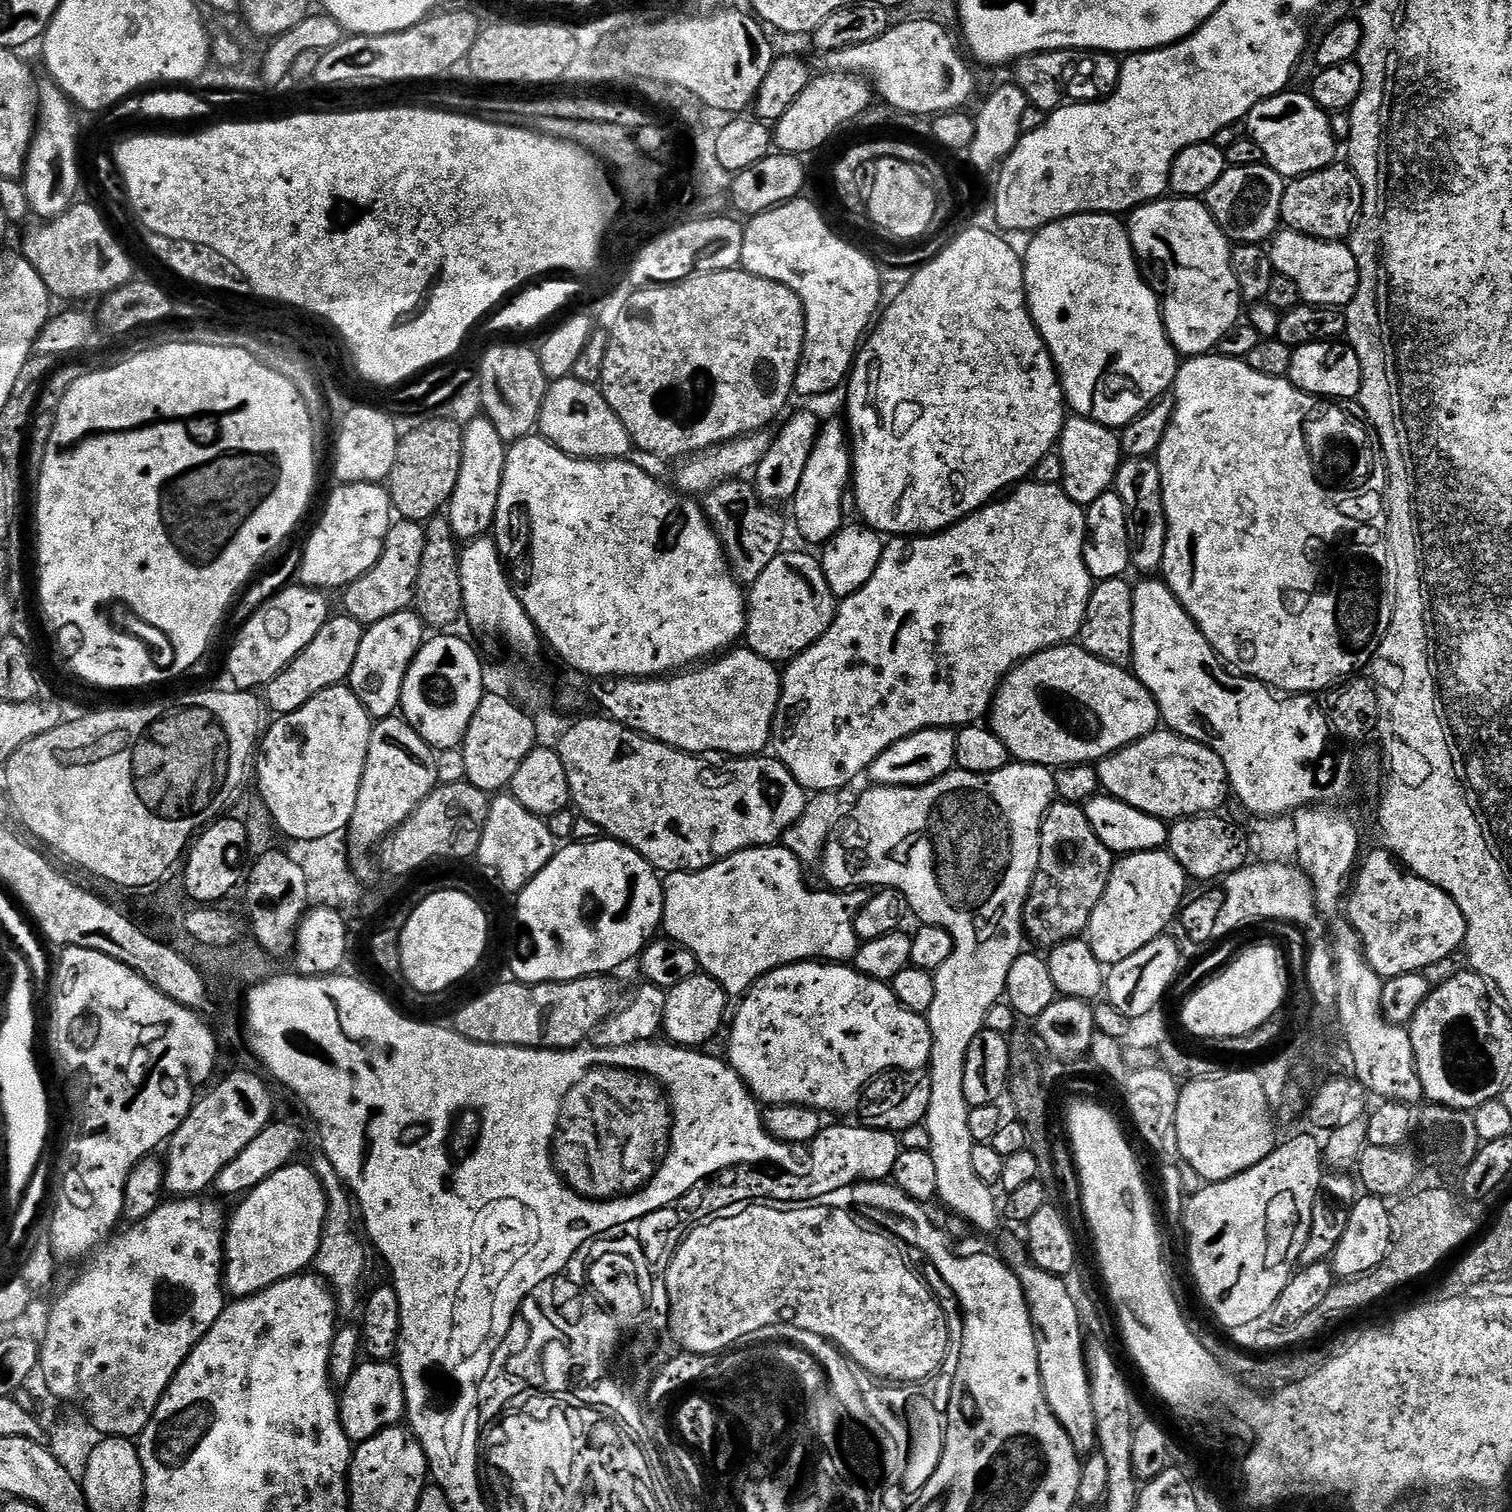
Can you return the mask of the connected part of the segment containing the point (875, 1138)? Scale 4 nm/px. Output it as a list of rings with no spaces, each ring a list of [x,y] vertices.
[[[832,1124],[824,1126],[810,1143],[812,1167],[808,1172],[812,1180],[812,1192],[840,1194],[843,1188],[865,1182],[884,1182],[891,1177],[894,1162],[898,1162],[901,1141],[897,1133],[878,1130],[871,1126],[859,1128],[856,1124]]]

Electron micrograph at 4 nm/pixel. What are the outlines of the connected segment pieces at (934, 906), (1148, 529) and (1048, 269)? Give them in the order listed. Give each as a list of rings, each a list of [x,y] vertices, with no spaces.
[[[1009,762],[1005,768],[1002,770],[994,770],[990,774],[970,774],[969,772],[962,772],[959,770],[953,770],[947,772],[942,778],[938,778],[934,782],[930,782],[929,784],[923,784],[922,786],[914,786],[913,788],[882,788],[879,786],[872,786],[869,787],[869,792],[861,791],[859,793],[859,800],[857,804],[854,806],[854,810],[849,816],[845,817],[843,821],[833,831],[831,832],[831,836],[825,842],[824,853],[822,855],[822,859],[819,861],[818,868],[820,868],[820,872],[824,875],[824,880],[829,889],[835,890],[837,892],[847,893],[849,890],[856,890],[852,888],[860,888],[863,884],[876,884],[872,885],[875,886],[877,889],[882,888],[893,888],[894,891],[900,892],[904,896],[905,902],[907,902],[911,915],[914,917],[917,916],[920,919],[919,923],[921,925],[925,924],[933,924],[934,926],[938,926],[939,928],[944,928],[950,934],[950,938],[954,938],[954,950],[950,954],[950,958],[946,958],[946,962],[942,962],[942,966],[936,973],[934,973],[936,978],[936,985],[934,986],[934,1006],[930,1006],[930,1010],[926,1014],[926,1019],[928,1021],[928,1029],[932,1032],[932,1052],[931,1058],[929,1060],[929,1067],[928,1067],[928,1083],[931,1086],[931,1094],[930,1094],[930,1107],[927,1110],[927,1118],[925,1120],[924,1125],[926,1126],[928,1132],[930,1132],[931,1138],[931,1148],[929,1150],[931,1154],[931,1158],[934,1160],[934,1166],[937,1167],[937,1183],[938,1183],[938,1190],[936,1191],[937,1199],[940,1202],[944,1202],[948,1209],[952,1210],[954,1213],[962,1216],[964,1219],[972,1222],[973,1226],[978,1228],[982,1232],[992,1232],[994,1231],[1000,1224],[1000,1216],[998,1214],[998,1208],[996,1206],[996,1198],[993,1194],[995,1192],[993,1187],[989,1184],[982,1182],[981,1178],[978,1177],[978,1174],[974,1171],[974,1166],[971,1165],[971,1155],[973,1153],[973,1146],[974,1142],[970,1135],[970,1124],[969,1124],[969,1110],[970,1107],[966,1102],[965,1090],[963,1087],[963,1079],[965,1078],[965,1060],[966,1054],[969,1052],[970,1044],[974,1042],[974,1038],[979,1032],[985,1031],[984,1023],[986,1022],[986,1014],[990,1014],[990,1006],[994,1006],[995,1004],[1001,1003],[1005,999],[1007,990],[1008,990],[1008,979],[1010,978],[1010,966],[1014,966],[1014,958],[1018,958],[1021,954],[1022,949],[1025,947],[1026,944],[1026,933],[1024,930],[1024,907],[1026,906],[1026,902],[1028,901],[1028,896],[1032,893],[1032,883],[1034,882],[1034,878],[1036,877],[1036,871],[1038,870],[1038,862],[1040,861],[1040,827],[1042,826],[1042,822],[1044,821],[1044,816],[1048,812],[1049,806],[1054,803],[1054,797],[1056,796],[1056,777],[1054,775],[1053,769],[1050,768],[1043,768],[1040,764],[1021,764],[1019,762]]]
[[[1133,456],[1121,459],[1114,491],[1120,495],[1126,506],[1128,541],[1130,542],[1130,558],[1132,559],[1131,567],[1144,572],[1140,574],[1159,573],[1164,567],[1168,519],[1164,513],[1162,478],[1155,459],[1134,458]]]
[[[1085,214],[1083,216],[1067,216],[1064,220],[1056,220],[1053,224],[1039,229],[1031,237],[1028,244],[1028,253],[1023,253],[1024,262],[1024,292],[1028,295],[1028,311],[1032,314],[1032,320],[1044,339],[1044,345],[1052,355],[1060,374],[1060,383],[1064,386],[1064,398],[1067,407],[1077,416],[1086,416],[1088,419],[1098,422],[1102,426],[1113,430],[1122,430],[1134,418],[1138,418],[1150,405],[1161,396],[1169,395],[1170,389],[1176,383],[1176,369],[1178,367],[1178,353],[1168,341],[1168,331],[1164,329],[1164,313],[1162,300],[1150,285],[1144,281],[1140,273],[1141,265],[1138,257],[1132,250],[1132,240],[1128,236],[1128,230],[1123,219],[1112,214]]]

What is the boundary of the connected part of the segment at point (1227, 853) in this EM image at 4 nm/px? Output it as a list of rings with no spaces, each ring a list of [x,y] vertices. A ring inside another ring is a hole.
[[[1223,815],[1186,816],[1175,821],[1168,829],[1167,852],[1182,866],[1193,881],[1211,882],[1231,872],[1237,872],[1250,860],[1250,836],[1232,820],[1223,820]]]

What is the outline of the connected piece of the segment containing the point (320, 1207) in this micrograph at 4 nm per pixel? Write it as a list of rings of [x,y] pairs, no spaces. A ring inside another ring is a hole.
[[[300,1163],[287,1164],[285,1168],[278,1170],[278,1174],[270,1174],[266,1182],[262,1182],[237,1203],[241,1204],[237,1206],[233,1216],[231,1213],[224,1237],[224,1286],[229,1297],[252,1296],[279,1280],[301,1275],[307,1269],[304,1267],[307,1264],[309,1267],[315,1261],[328,1217],[328,1196],[311,1167],[307,1163]]]

